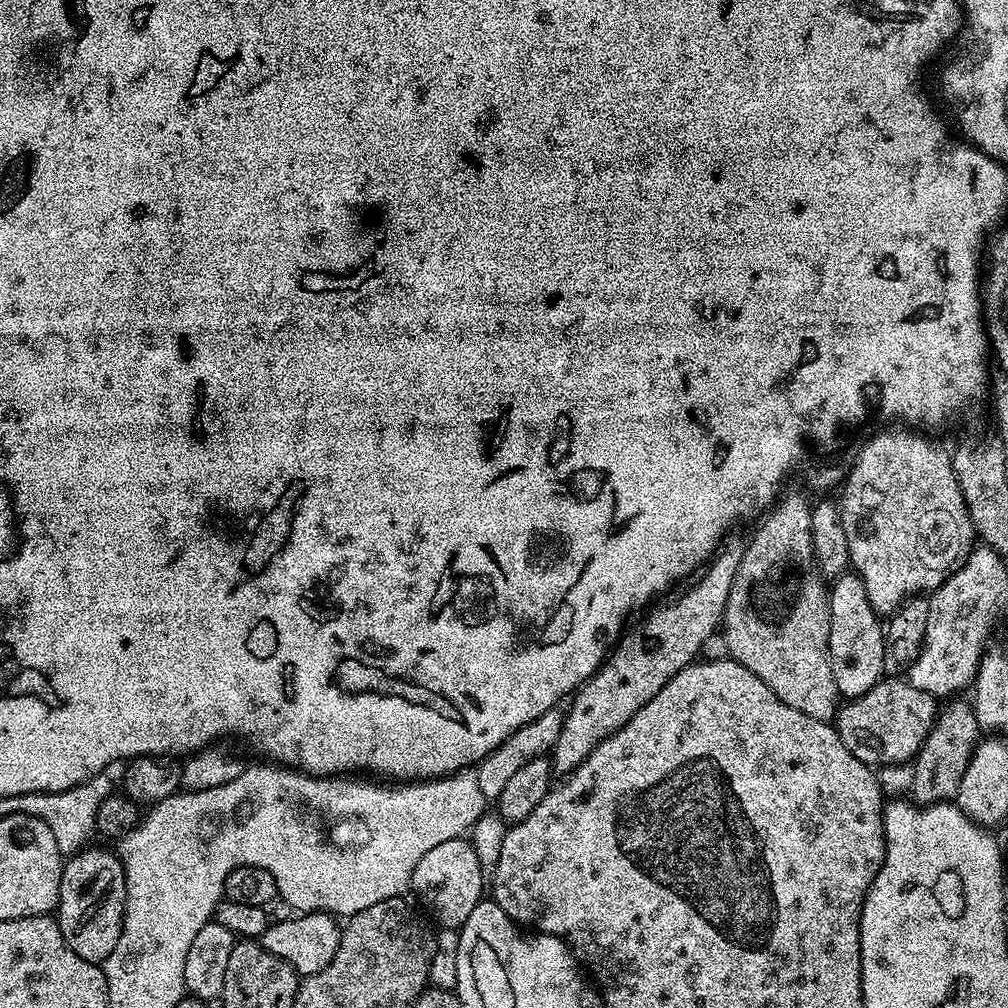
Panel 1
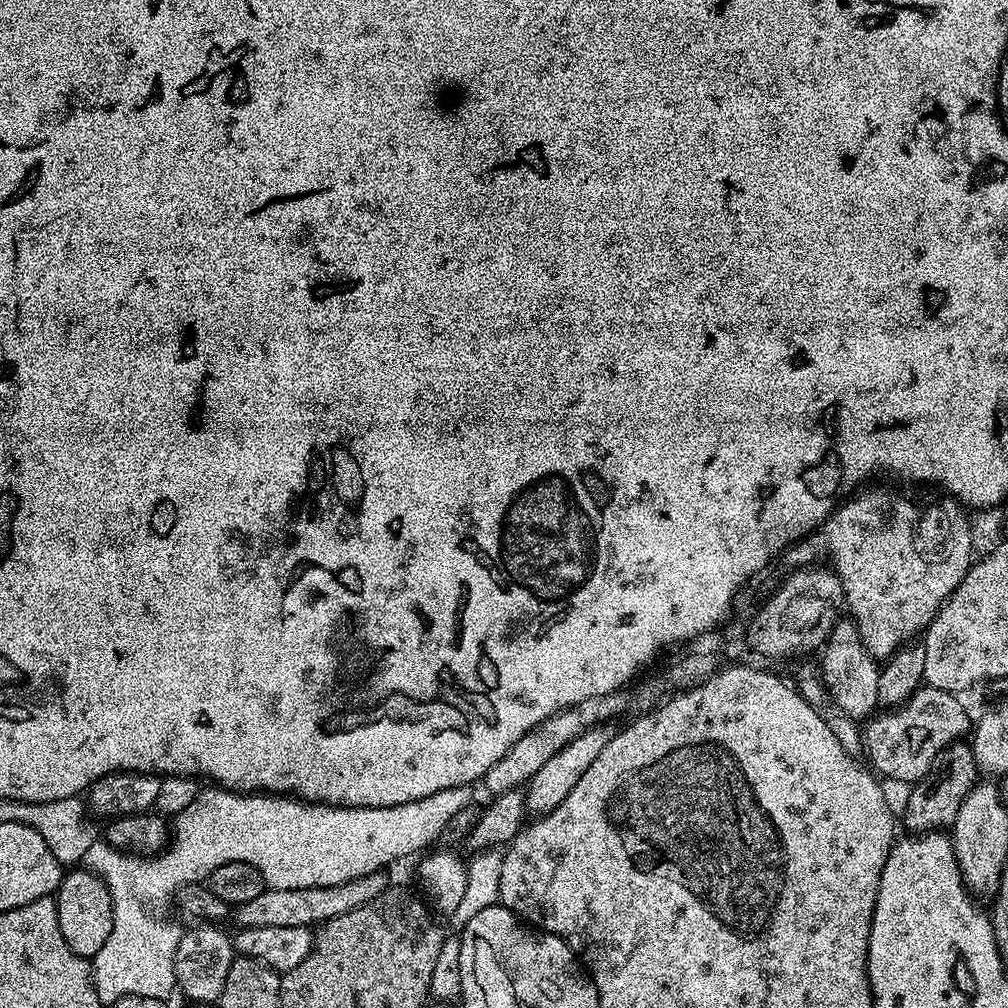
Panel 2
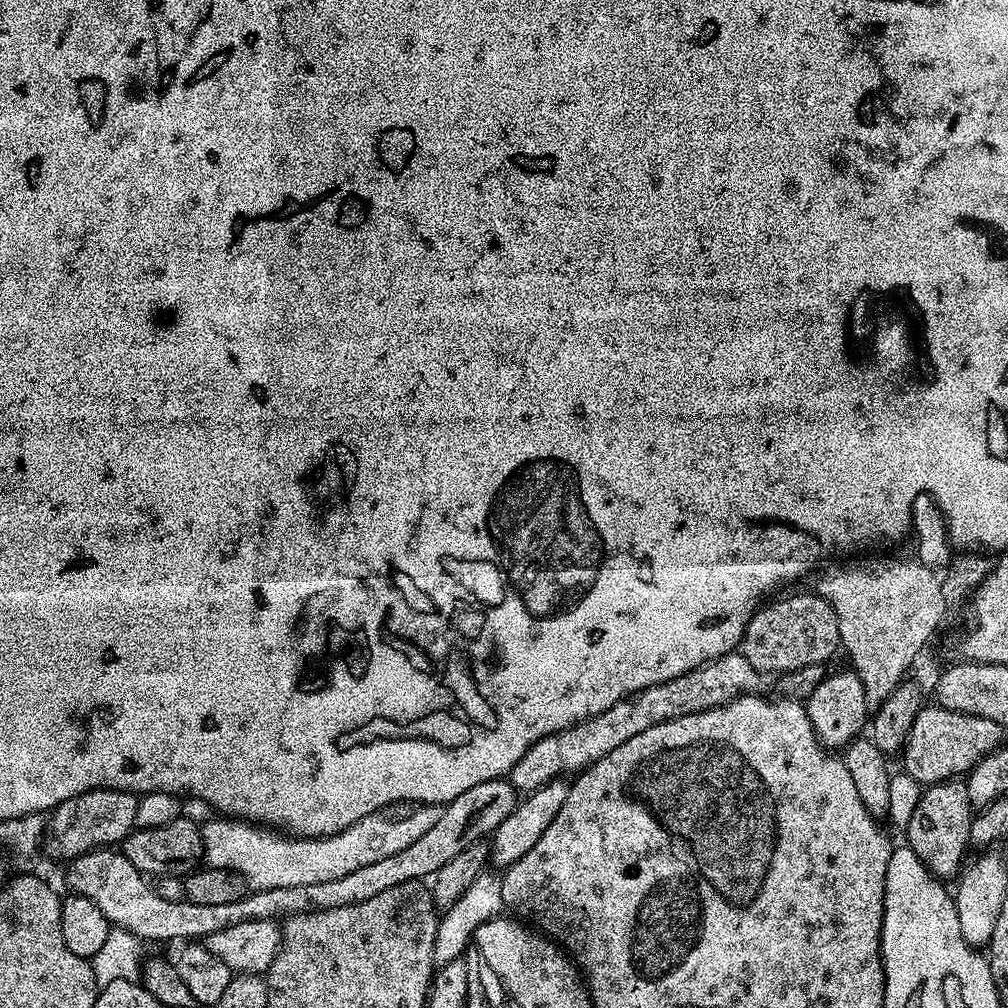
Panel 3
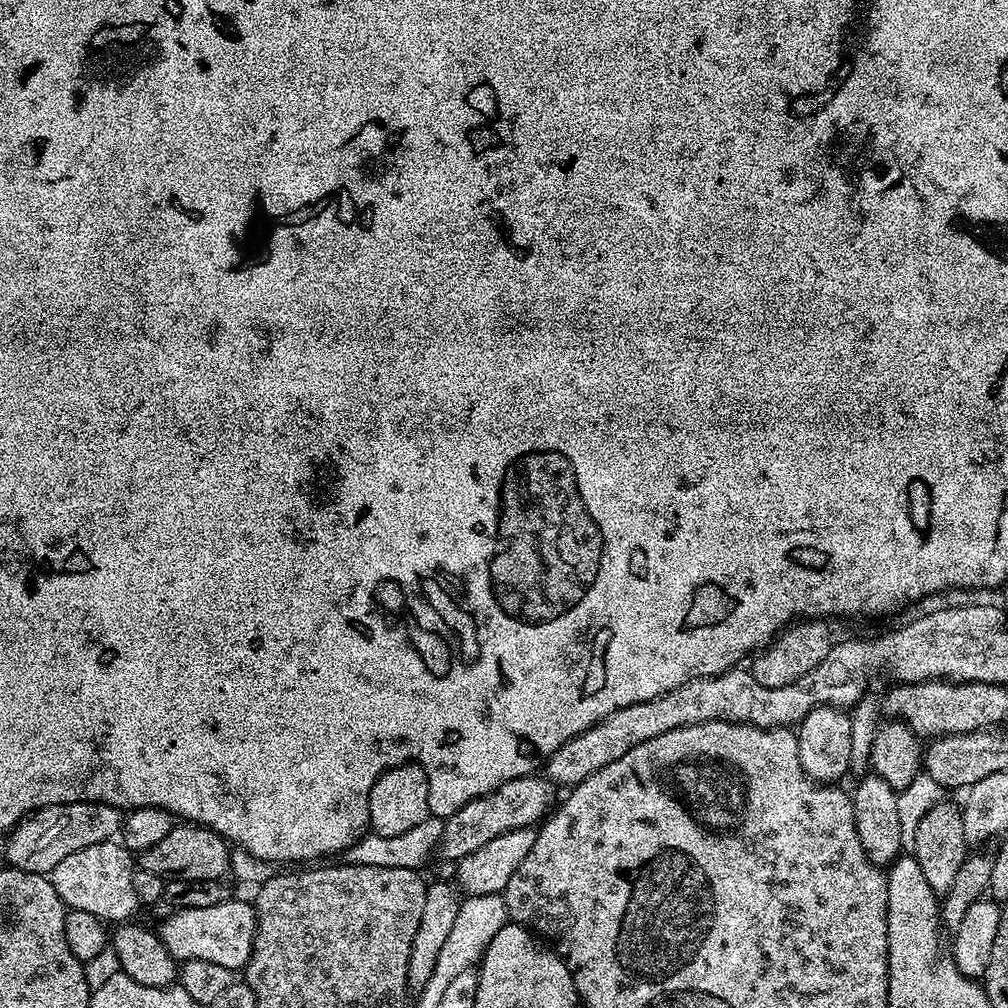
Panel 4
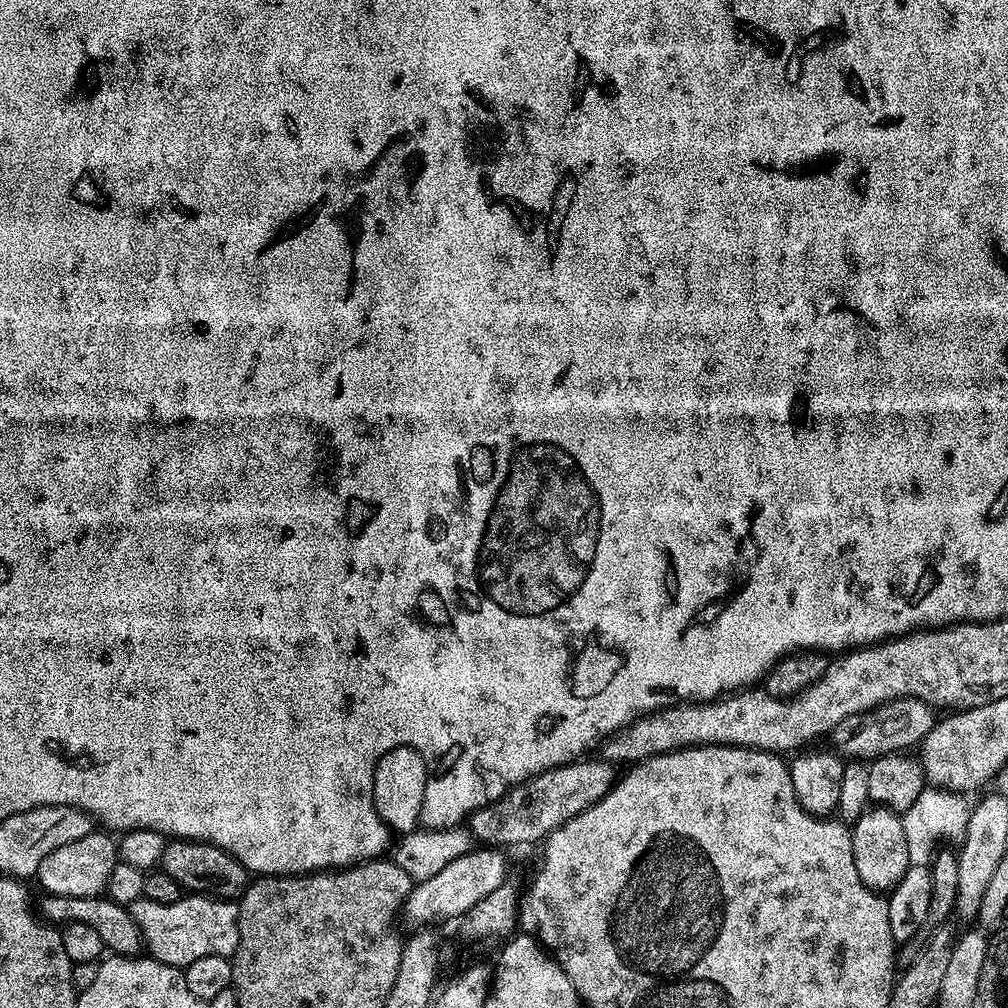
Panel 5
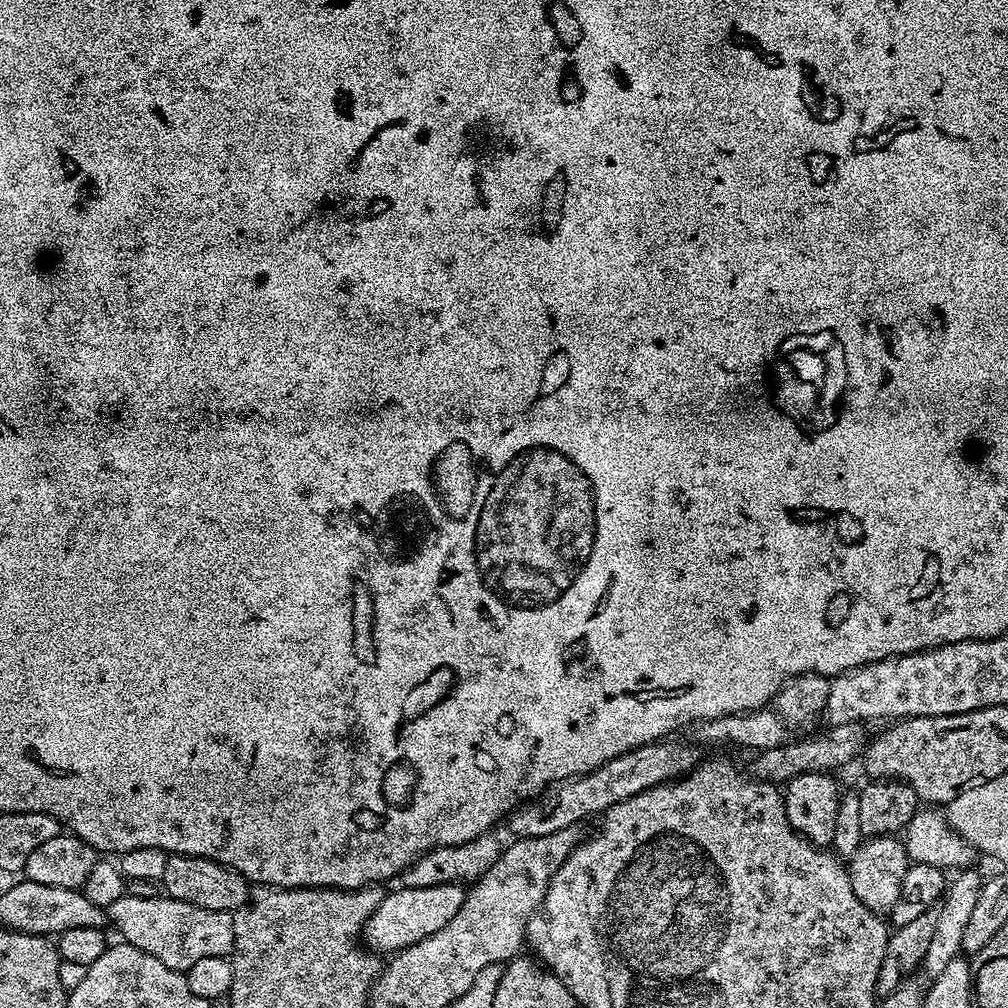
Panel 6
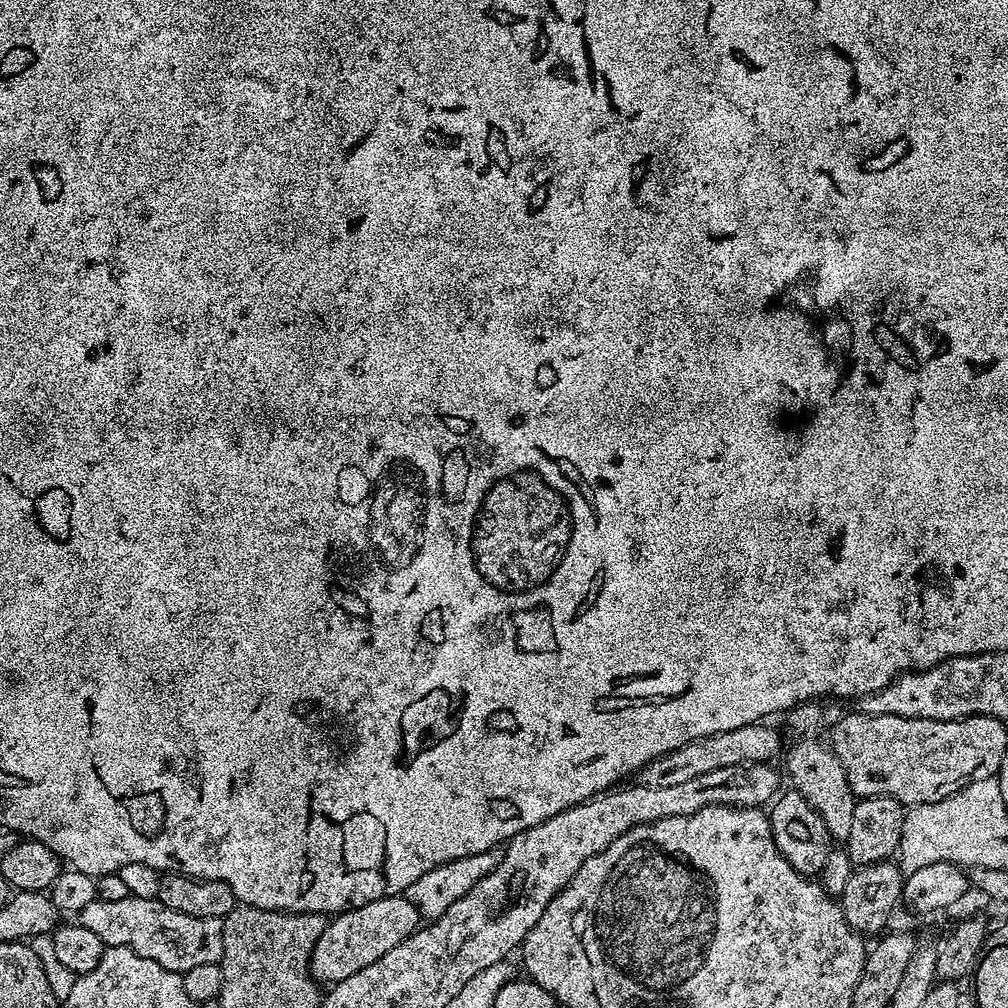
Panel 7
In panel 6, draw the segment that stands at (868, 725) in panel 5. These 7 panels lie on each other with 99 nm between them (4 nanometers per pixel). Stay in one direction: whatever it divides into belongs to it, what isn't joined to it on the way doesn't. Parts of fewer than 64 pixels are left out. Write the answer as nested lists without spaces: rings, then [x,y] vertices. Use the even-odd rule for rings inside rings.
[[[860,722],[851,724],[834,724],[822,736],[814,736],[810,740],[796,740],[785,742],[773,748],[763,749],[760,756],[752,764],[751,775],[757,780],[767,780],[768,783],[777,786],[787,785],[788,781],[798,778],[807,772],[831,773],[832,768],[840,768],[848,764],[852,759],[859,757],[864,749],[868,747],[870,732]]]

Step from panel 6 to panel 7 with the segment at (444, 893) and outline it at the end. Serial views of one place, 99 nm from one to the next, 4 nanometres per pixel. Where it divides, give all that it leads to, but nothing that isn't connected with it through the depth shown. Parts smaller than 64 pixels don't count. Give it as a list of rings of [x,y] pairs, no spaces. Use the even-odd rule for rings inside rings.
[[[404,894],[378,898],[378,902],[339,913],[325,925],[322,938],[315,944],[311,966],[313,975],[317,981],[328,980],[327,983],[333,985],[350,978],[350,974],[358,974],[358,970],[366,970],[370,962],[378,962],[382,954],[390,954],[398,942],[415,934],[421,927],[420,919],[422,913],[417,904]]]

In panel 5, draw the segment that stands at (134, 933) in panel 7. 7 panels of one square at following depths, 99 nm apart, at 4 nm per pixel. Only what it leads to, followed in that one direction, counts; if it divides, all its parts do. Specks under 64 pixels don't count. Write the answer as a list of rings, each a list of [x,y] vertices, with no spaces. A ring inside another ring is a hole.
[[[188,894],[178,901],[163,904],[141,898],[131,904],[130,911],[144,939],[147,955],[181,970],[197,958],[235,957],[240,945],[240,909],[231,900]]]

